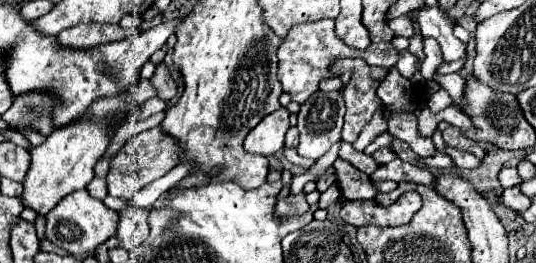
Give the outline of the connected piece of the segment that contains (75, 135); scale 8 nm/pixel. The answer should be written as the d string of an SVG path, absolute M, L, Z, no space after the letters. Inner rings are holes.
M140 79L140 83L132 89L132 95L120 95L120 99L112 97L112 99L98 99L96 103L92 103L92 115L84 117L80 123L68 125L64 129L52 131L52 135L38 147L34 147L32 153L32 161L30 161L30 169L28 175L24 177L24 193L20 195L20 201L26 209L34 209L38 215L46 215L48 211L54 209L54 205L64 199L68 193L84 189L92 177L94 177L94 165L98 163L98 159L104 155L114 131L108 131L108 117L110 111L122 111L128 107L130 101L148 101L156 95L156 89L152 87L152 83L148 79Z

